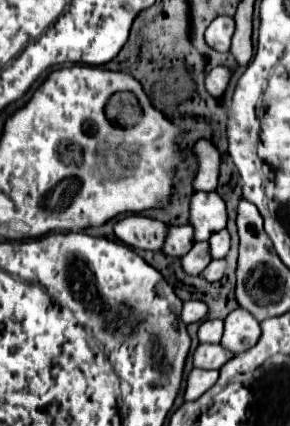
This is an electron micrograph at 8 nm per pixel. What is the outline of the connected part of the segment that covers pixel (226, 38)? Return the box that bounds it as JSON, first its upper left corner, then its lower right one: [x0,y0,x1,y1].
[206,17,234,53]

